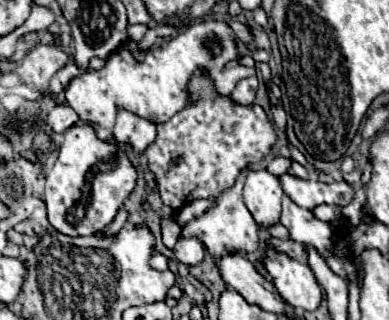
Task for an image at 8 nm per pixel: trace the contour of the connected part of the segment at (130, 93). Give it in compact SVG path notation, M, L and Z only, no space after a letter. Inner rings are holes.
M210 20L210 22L194 22L186 26L182 32L178 32L178 36L170 38L164 46L150 48L142 62L138 62L130 50L120 48L114 54L110 54L102 70L86 72L70 80L66 88L68 106L72 106L82 120L94 122L104 128L114 126L120 108L130 110L138 114L140 118L146 118L154 124L160 124L160 122L170 120L178 110L186 108L188 104L186 84L198 70L204 70L204 74L210 78L214 92L218 96L228 96L234 90L236 82L256 74L256 70L246 68L246 66L226 68L226 62L236 58L232 36L234 32L230 30L226 22ZM208 40L218 42L220 46L218 54L214 54L214 50L208 48Z

